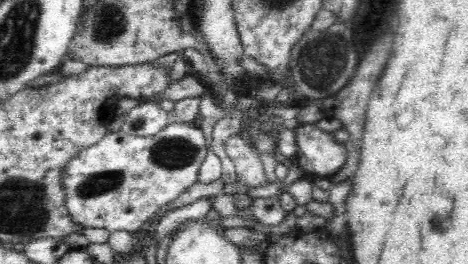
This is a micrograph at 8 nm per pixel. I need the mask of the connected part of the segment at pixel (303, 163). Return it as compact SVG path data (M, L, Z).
M314 124L294 129L297 144L294 159L303 175L331 178L345 163L345 145L333 138L333 132L322 131Z

